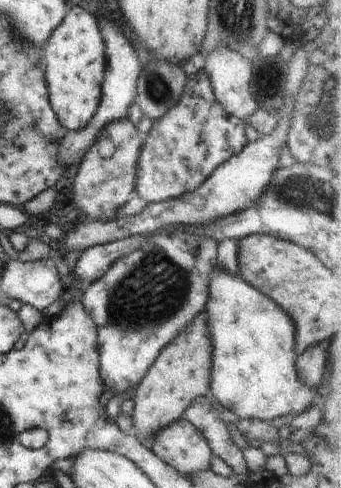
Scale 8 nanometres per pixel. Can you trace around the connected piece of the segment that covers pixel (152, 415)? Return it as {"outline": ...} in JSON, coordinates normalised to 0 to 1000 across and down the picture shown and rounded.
{"outline":[[[587,639],[575,650],[566,650],[566,656],[531,680],[522,680],[522,686],[487,711],[475,713],[452,744],[434,754],[428,768],[399,791],[399,809],[390,816],[396,834],[387,846],[387,885],[411,904],[446,895],[466,879],[534,857],[540,840],[563,826],[566,818],[610,811],[619,805],[622,717],[604,639]]]}

